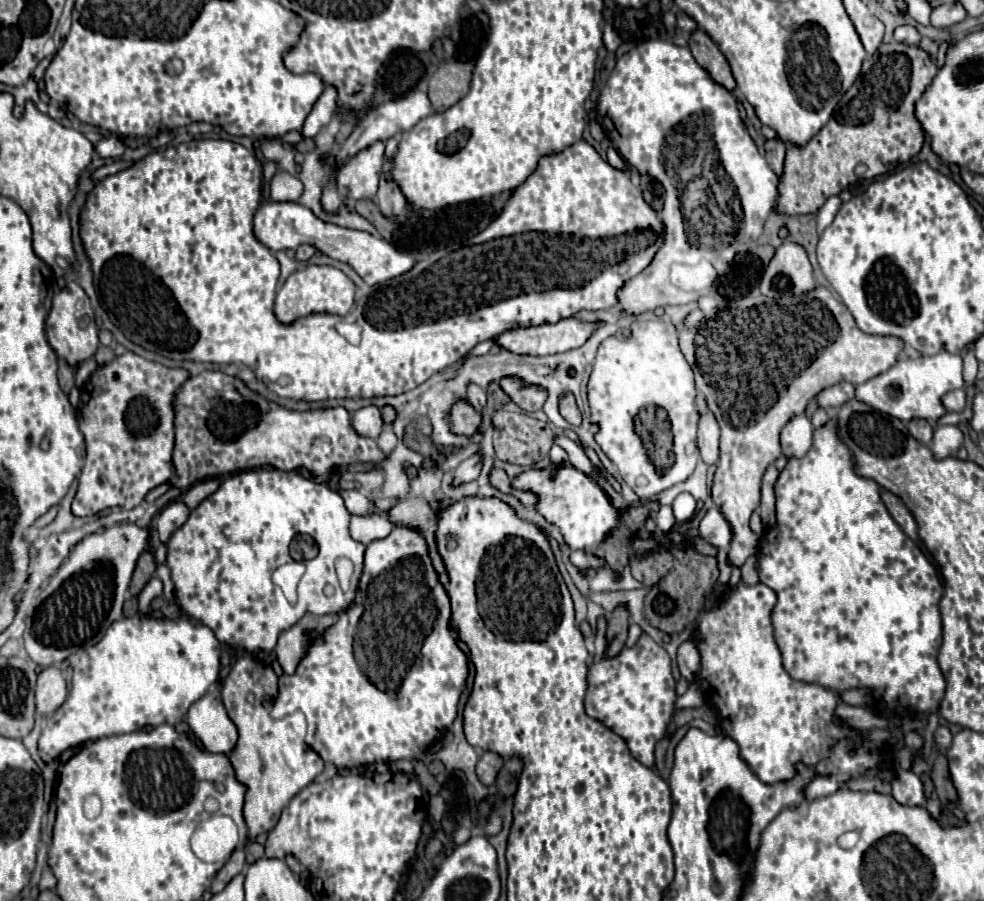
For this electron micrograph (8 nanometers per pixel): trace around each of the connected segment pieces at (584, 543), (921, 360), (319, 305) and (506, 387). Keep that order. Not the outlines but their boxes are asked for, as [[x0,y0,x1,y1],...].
[[510,465,618,549],[856,351,964,421],[274,265,354,325],[500,377,522,395]]

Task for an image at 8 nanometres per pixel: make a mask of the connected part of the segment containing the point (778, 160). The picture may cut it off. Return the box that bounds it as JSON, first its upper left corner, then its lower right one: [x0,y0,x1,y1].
[764,139,786,177]

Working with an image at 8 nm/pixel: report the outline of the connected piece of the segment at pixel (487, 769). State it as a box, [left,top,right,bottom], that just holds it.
[476,751,502,785]

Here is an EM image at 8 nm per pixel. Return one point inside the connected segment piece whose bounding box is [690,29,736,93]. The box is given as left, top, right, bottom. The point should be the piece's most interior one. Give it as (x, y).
(705, 51)

